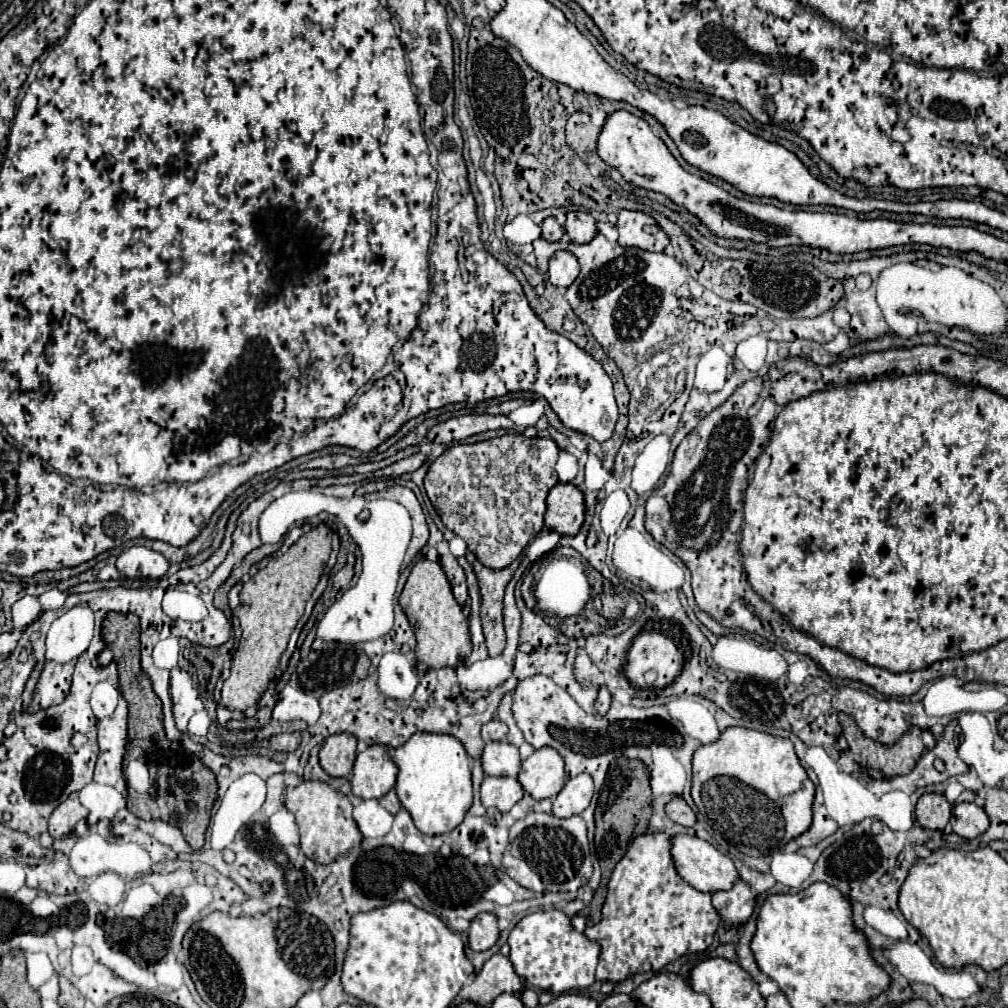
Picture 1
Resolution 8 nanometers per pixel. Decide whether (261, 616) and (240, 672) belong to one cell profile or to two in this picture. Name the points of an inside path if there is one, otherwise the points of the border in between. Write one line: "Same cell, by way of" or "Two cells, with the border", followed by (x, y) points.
Same cell, by way of (251, 644)

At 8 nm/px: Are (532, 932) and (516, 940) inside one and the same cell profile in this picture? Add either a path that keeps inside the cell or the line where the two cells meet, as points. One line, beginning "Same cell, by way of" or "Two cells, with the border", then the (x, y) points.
Same cell, by way of (524, 935)

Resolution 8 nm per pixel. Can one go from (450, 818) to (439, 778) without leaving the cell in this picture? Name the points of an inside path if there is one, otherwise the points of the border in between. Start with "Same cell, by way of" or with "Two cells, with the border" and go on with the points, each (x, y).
Same cell, by way of (445, 798)

